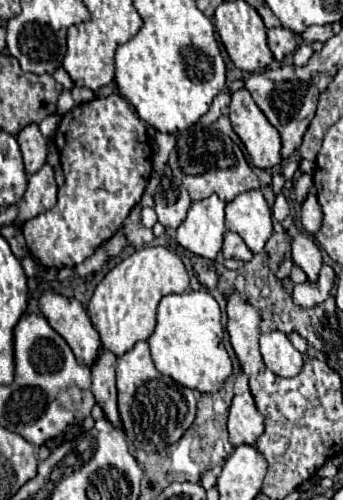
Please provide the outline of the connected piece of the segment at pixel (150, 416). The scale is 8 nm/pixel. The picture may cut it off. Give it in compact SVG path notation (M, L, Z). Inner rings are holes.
M138 342L132 350L116 360L118 410L124 424L124 434L138 450L158 452L178 442L190 428L196 416L196 392L180 386L170 376L156 370L148 342Z

